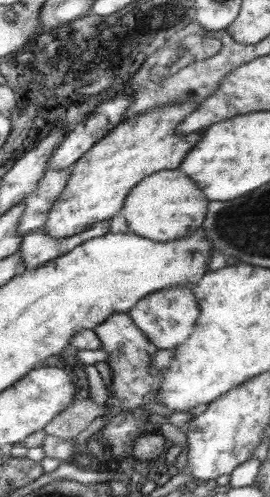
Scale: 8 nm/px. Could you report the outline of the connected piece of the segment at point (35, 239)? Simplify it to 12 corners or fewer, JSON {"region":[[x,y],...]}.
{"region":[[111,220],[75,236],[53,238],[43,229],[23,235],[17,252],[25,270],[71,252],[109,232]]}

